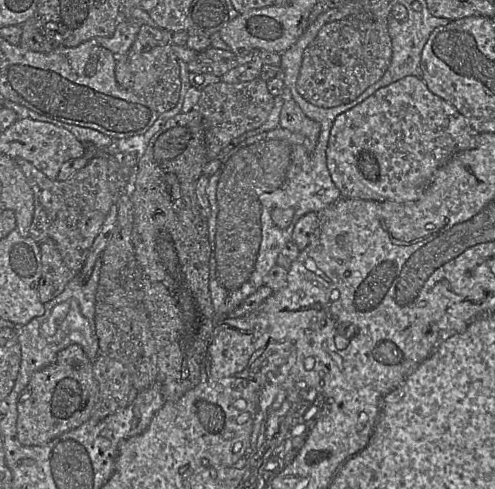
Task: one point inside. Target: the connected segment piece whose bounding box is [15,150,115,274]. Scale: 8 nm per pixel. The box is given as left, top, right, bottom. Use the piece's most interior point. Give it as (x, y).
(71, 213)

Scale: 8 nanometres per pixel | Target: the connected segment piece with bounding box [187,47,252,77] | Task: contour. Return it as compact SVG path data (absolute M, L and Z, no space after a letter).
M209 47L187 63L189 72L202 72L222 77L228 71L250 62L252 53L246 56L237 56L229 51Z

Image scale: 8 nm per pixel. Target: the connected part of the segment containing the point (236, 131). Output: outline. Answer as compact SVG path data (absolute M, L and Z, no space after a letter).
M259 77L244 83L219 82L205 87L200 93L196 109L202 116L208 160L218 158L232 140L263 125L273 104L274 97L269 93L267 83Z

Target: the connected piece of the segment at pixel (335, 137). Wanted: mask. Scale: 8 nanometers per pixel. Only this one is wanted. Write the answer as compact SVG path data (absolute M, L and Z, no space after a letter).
M406 76L377 90L362 103L340 114L331 128L327 167L341 198L404 203L416 200L434 174L455 154L474 149L479 135L450 103L434 95L421 78Z

